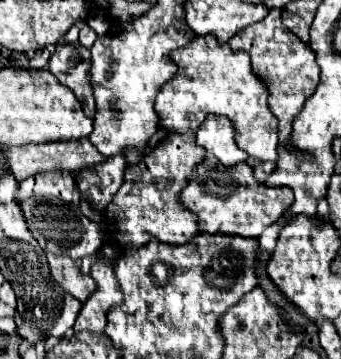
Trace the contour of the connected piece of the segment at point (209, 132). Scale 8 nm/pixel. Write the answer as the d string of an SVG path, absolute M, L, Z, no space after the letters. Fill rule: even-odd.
M211 116L195 136L197 144L213 154L221 164L237 164L249 158L247 152L235 144L235 130L225 116Z

